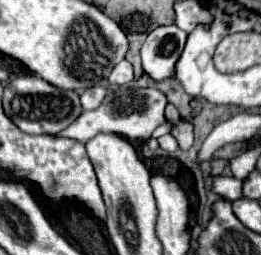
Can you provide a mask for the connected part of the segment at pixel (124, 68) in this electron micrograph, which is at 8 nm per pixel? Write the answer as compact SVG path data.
M121 60L109 74L109 82L111 84L117 84L117 86L123 86L123 84L129 84L133 80L133 66L127 62L127 60Z

